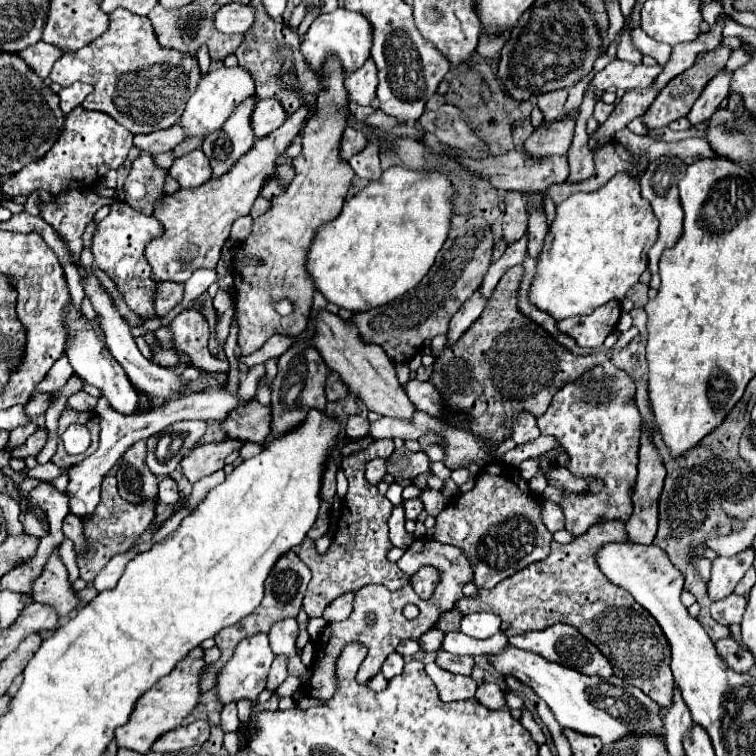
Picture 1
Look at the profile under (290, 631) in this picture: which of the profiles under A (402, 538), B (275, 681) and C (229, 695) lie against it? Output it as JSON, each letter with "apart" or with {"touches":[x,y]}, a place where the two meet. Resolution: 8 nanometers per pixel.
{"A":"apart","B":{"touches":[285,658]},"C":{"touches":[269,644]}}

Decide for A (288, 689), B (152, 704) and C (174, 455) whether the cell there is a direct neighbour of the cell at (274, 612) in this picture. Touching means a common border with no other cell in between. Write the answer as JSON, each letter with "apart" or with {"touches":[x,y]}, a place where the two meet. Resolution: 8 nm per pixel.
{"A":"apart","B":{"touches":[200,678]},"C":"apart"}

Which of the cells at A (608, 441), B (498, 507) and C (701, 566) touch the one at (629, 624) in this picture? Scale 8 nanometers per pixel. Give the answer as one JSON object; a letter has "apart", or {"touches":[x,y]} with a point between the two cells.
{"A":{"touches":[615,519]},"B":{"touches":[519,569]},"C":"apart"}

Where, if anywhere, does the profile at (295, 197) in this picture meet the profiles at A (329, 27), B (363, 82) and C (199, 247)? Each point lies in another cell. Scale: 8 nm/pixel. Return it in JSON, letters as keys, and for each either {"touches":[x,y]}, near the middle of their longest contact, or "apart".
{"A":{"touches":[338,62]},"B":{"touches":[346,91]},"C":{"touches":[304,122]}}

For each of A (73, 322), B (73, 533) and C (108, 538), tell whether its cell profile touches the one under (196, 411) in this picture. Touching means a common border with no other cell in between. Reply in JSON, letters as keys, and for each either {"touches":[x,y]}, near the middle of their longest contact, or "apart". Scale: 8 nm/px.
{"A":{"touches":[116,410]},"B":{"touches":[75,514]},"C":{"touches":[99,499]}}

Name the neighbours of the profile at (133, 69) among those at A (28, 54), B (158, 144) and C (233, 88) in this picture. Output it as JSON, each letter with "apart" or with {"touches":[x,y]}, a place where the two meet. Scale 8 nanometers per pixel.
{"A":{"touches":[54,64]},"B":{"touches":[157,129]},"C":{"touches":[189,97]}}

